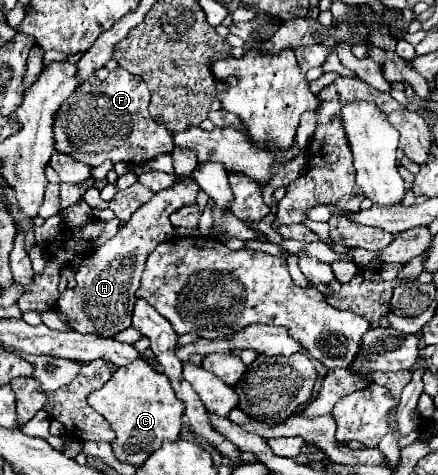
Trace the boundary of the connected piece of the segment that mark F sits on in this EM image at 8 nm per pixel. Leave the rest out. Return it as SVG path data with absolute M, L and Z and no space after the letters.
M117 67L107 79L85 79L55 113L53 137L55 151L71 155L89 167L99 167L105 159L129 165L145 165L147 161L173 151L173 133L165 125L157 125L147 111L149 89L139 75Z

